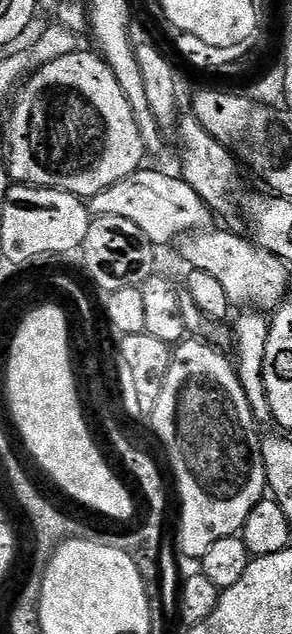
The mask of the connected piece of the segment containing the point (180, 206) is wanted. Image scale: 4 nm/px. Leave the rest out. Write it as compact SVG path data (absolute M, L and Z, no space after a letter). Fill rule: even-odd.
M140 169L129 177L117 181L117 185L109 185L109 189L101 189L101 193L90 196L89 210L92 216L126 217L149 237L156 245L174 244L184 235L204 230L213 219L213 212L197 193L178 174L166 175L163 171L147 171Z

